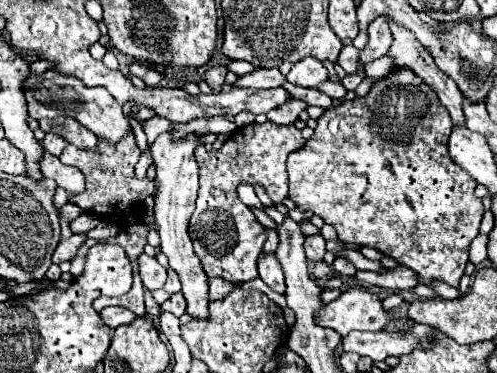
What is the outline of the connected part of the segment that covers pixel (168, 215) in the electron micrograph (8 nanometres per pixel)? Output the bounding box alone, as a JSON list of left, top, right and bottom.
[151,132,207,318]

